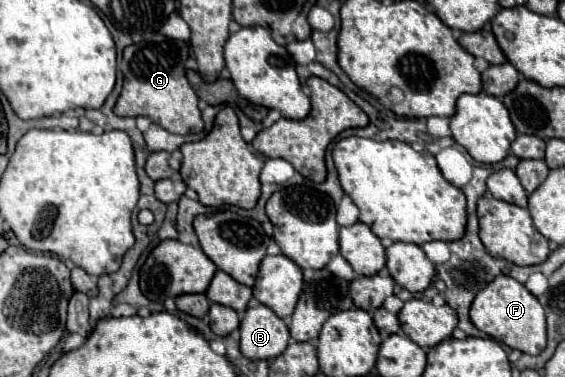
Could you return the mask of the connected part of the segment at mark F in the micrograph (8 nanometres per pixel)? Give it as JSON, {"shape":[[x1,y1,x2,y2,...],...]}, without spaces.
{"shape":[[500,275,492,283,488,283,476,295,476,299,472,301,470,319,486,335,494,337,496,341,502,341,504,345,508,345,512,349,522,351,522,353,540,355,540,351,546,347,546,315,544,315,544,307,514,277]]}

